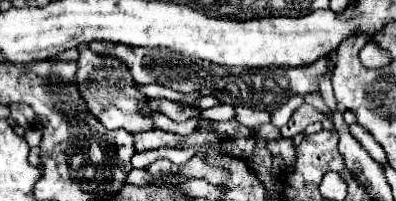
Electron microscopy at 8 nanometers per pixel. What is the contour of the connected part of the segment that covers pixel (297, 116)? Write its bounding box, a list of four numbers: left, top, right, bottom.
[281,104,325,138]

